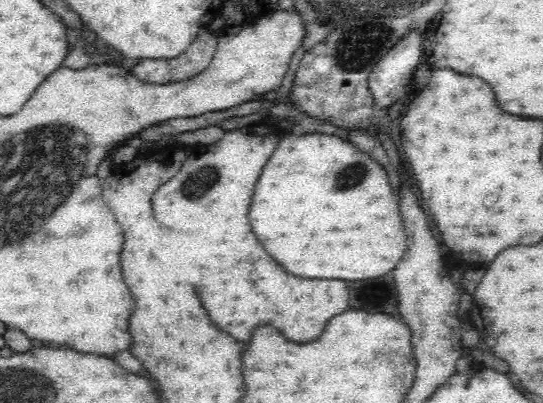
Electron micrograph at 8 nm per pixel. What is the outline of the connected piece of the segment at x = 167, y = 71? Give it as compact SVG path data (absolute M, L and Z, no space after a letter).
M203 29L199 39L173 59L141 59L134 67L133 74L149 84L169 84L191 79L200 74L210 63L217 49L213 31Z

